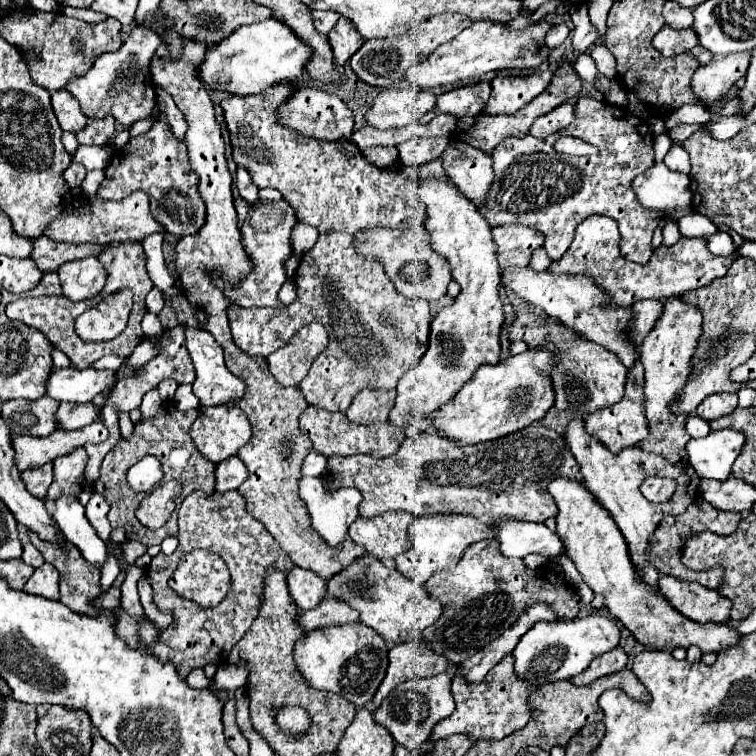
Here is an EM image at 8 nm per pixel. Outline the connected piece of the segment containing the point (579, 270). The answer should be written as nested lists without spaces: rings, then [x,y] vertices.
[[[589,216],[577,226],[575,238],[569,250],[563,254],[563,258],[551,262],[551,266],[545,272],[591,276],[593,282],[607,292],[611,306],[631,306],[637,300],[645,300],[645,298],[667,300],[671,296],[681,296],[683,292],[701,288],[711,280],[725,276],[731,262],[739,256],[739,254],[731,258],[713,256],[707,250],[707,242],[703,238],[681,238],[673,246],[661,244],[659,248],[655,248],[647,264],[635,264],[621,256],[619,242],[621,242],[621,234],[613,218]]]

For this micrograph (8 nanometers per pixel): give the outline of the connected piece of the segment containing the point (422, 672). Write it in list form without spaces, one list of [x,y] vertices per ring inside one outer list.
[[[415,638],[405,644],[397,644],[389,650],[389,668],[387,676],[383,678],[377,694],[373,696],[373,714],[377,706],[387,698],[387,694],[401,682],[409,678],[425,678],[439,672],[445,672],[449,668],[449,662],[441,656],[437,656],[429,646],[423,642],[423,638]]]

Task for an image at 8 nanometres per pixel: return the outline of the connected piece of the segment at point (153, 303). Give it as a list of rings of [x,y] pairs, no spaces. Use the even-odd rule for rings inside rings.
[[[153,286],[153,290],[147,294],[147,310],[153,314],[159,314],[163,310],[163,304],[165,304],[165,300],[163,300],[161,290],[155,290],[155,286]]]

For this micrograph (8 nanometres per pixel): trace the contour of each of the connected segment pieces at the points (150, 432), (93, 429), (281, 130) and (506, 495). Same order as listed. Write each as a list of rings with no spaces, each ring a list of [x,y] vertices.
[[[173,404],[163,406],[159,410],[159,414],[147,422],[137,422],[135,424],[135,434],[131,440],[121,438],[117,442],[117,446],[109,452],[109,456],[105,456],[103,464],[101,464],[101,476],[99,480],[93,484],[93,488],[97,492],[101,492],[105,496],[105,500],[109,502],[111,510],[109,510],[109,522],[113,528],[125,528],[127,530],[127,540],[137,540],[143,542],[145,546],[151,544],[161,544],[165,536],[175,536],[177,534],[177,510],[179,504],[175,508],[175,512],[171,514],[169,522],[159,528],[159,530],[149,530],[147,526],[141,526],[141,522],[137,522],[135,510],[141,504],[141,500],[147,496],[147,492],[133,492],[127,486],[127,470],[137,464],[141,458],[153,454],[161,460],[163,464],[163,482],[171,482],[171,480],[179,480],[181,482],[181,496],[179,502],[191,494],[193,490],[203,490],[205,494],[213,494],[215,492],[215,464],[209,462],[199,450],[197,446],[193,446],[193,440],[189,438],[189,430],[191,424],[197,420],[199,410],[189,410],[189,412],[179,412]]]
[[[99,394],[97,398],[93,398],[93,404],[99,410],[99,416],[93,424],[81,428],[81,430],[73,430],[73,432],[53,432],[45,438],[35,438],[35,436],[15,436],[13,438],[13,448],[15,448],[15,462],[17,468],[23,470],[31,470],[31,468],[39,468],[45,462],[53,462],[59,456],[65,456],[69,452],[73,452],[75,448],[85,446],[87,442],[91,444],[99,444],[105,442],[109,438],[109,430],[103,424],[101,418],[101,410],[107,404],[109,394]]]
[[[277,84],[269,90],[263,90],[261,94],[251,94],[247,98],[233,96],[221,102],[225,110],[225,120],[231,134],[231,146],[233,146],[233,160],[237,166],[245,166],[253,182],[259,189],[277,188],[283,198],[295,208],[297,218],[309,226],[315,226],[319,230],[319,240],[303,258],[295,272],[295,284],[297,284],[297,300],[289,306],[283,306],[281,310],[273,308],[241,308],[231,306],[229,308],[229,322],[233,328],[233,340],[235,344],[251,354],[251,356],[269,356],[277,348],[285,346],[289,336],[293,336],[299,328],[319,322],[329,332],[329,346],[325,352],[315,359],[309,374],[299,384],[299,390],[303,392],[307,404],[325,408],[329,412],[345,412],[351,404],[351,400],[361,392],[363,388],[379,388],[379,390],[391,390],[397,386],[399,378],[411,370],[425,354],[427,340],[429,340],[429,304],[425,300],[405,298],[403,294],[397,294],[395,286],[391,284],[389,276],[385,274],[381,262],[367,260],[357,254],[353,246],[355,232],[361,228],[421,228],[425,222],[423,202],[417,198],[419,182],[410,179],[411,175],[418,175],[417,167],[408,167],[401,170],[387,170],[377,168],[371,162],[367,162],[349,140],[315,140],[301,136],[277,122],[277,106],[283,104],[289,94],[293,92],[295,84]]]
[[[541,424],[527,426],[525,430],[517,430],[507,434],[505,438],[457,446],[457,442],[443,438],[439,434],[419,432],[417,436],[405,438],[401,448],[389,458],[375,458],[369,454],[355,454],[355,456],[333,456],[327,462],[327,468],[321,476],[329,490],[337,490],[341,486],[359,488],[363,494],[363,502],[359,504],[359,516],[381,516],[385,512],[405,510],[413,516],[425,514],[439,514],[439,512],[457,512],[475,516],[481,522],[491,522],[501,516],[513,516],[517,520],[529,522],[545,522],[551,516],[557,516],[557,506],[547,490],[547,484],[553,478],[569,478],[581,480],[579,464],[575,462],[567,442],[561,434]]]

